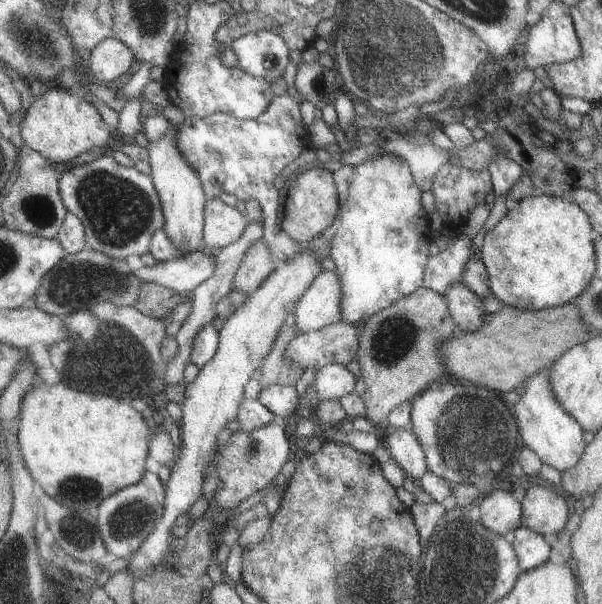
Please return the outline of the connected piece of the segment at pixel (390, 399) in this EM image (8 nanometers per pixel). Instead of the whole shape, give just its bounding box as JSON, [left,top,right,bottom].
[356,287,458,424]

